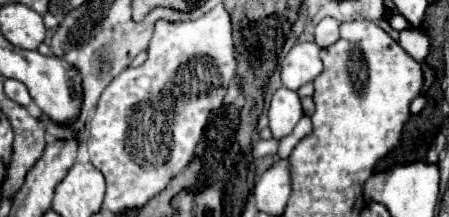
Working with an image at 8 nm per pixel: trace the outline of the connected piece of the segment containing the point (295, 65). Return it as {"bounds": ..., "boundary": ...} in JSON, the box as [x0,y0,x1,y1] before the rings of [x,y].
{"bounds":[281,42,321,90],"boundary":[[[297,42],[281,62],[281,80],[287,88],[299,90],[303,84],[313,82],[321,70],[319,46],[315,42]]]}

